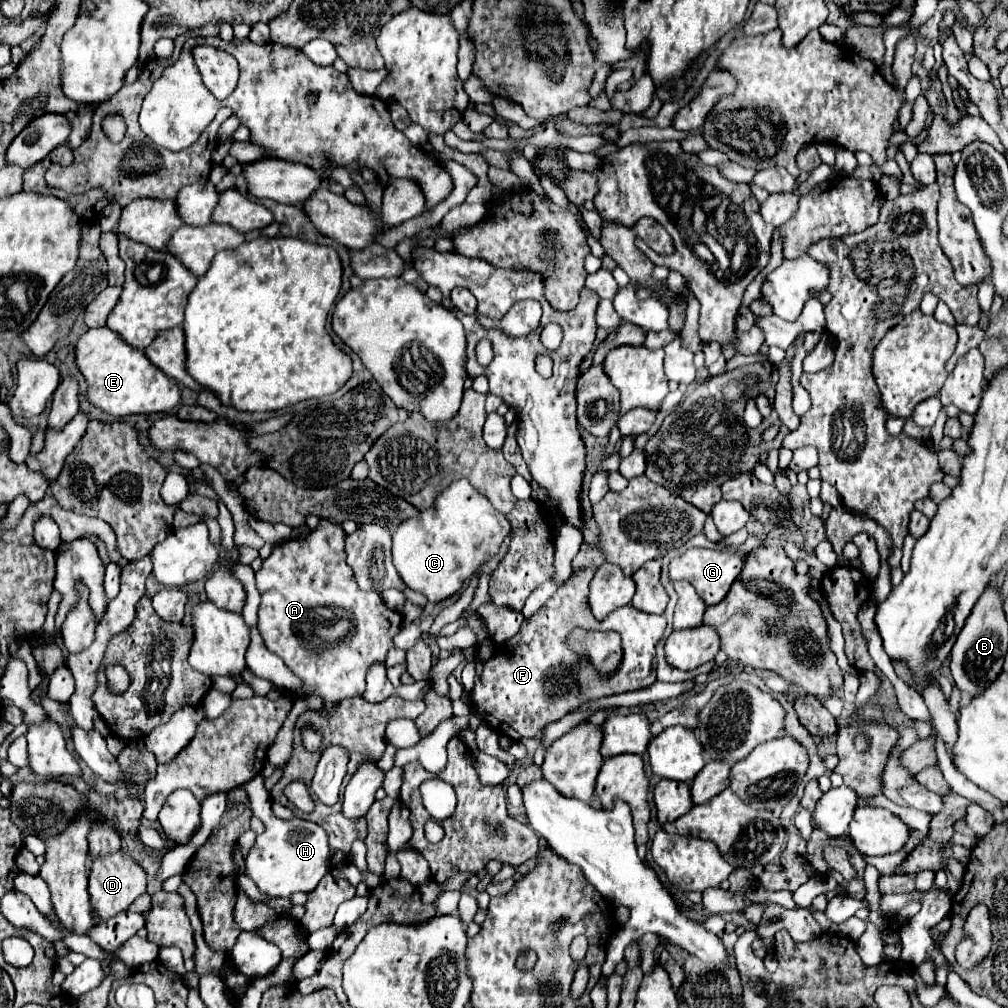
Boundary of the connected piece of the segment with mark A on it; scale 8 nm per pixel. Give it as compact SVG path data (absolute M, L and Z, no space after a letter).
M320 521L320 525L308 535L308 539L304 539L304 541L292 541L292 539L290 539L290 541L286 541L286 543L280 543L278 547L274 547L274 549L272 549L272 555L262 563L260 571L256 573L256 587L258 587L260 597L262 597L260 607L258 607L258 629L260 629L260 635L264 637L266 647L268 647L272 653L280 655L282 661L286 663L286 667L288 667L298 679L302 679L302 689L300 689L300 691L290 691L288 695L290 695L294 701L296 701L296 699L302 699L302 701L304 701L304 699L308 699L310 695L320 697L320 699L322 699L322 709L320 709L320 713L326 715L326 717L338 707L338 703L340 703L342 699L362 695L362 691L364 691L364 687L366 687L364 679L366 679L366 671L370 669L370 663L374 663L374 661L382 663L382 661L386 659L388 651L392 649L392 639L394 639L394 635L396 635L396 633L400 631L400 627L402 627L402 613L398 613L398 611L394 613L394 611L384 603L384 599L382 599L376 591L360 591L360 587L354 583L354 575L352 575L352 571L350 571L350 567L348 567L348 563L346 563L344 539L346 539L346 533L344 533L344 529L342 529L340 525L330 523L330 521Z

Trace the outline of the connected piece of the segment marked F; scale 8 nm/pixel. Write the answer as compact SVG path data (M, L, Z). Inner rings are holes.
M590 569L574 575L544 607L530 619L524 619L520 631L508 641L494 643L494 639L488 637L476 647L476 685L470 693L470 705L482 723L498 735L510 737L512 741L538 737L548 723L562 719L566 713L576 711L586 703L608 695L646 689L656 681L656 677L652 677L654 647L666 629L664 615L646 615L632 605L626 605L612 611L602 621L594 619L588 604L592 575ZM576 627L616 631L622 637L622 663L618 671L612 675L598 675L582 655L568 649L566 637Z

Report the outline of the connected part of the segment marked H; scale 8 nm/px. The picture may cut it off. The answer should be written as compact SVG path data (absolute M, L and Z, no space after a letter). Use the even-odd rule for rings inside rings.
M256 775L244 785L248 795L250 811L266 823L266 831L256 837L254 847L246 857L246 875L258 885L258 889L270 897L290 898L297 892L311 892L320 883L320 879L330 871L330 845L328 835L320 825L292 819L276 819L270 809L270 793L264 787L264 775Z

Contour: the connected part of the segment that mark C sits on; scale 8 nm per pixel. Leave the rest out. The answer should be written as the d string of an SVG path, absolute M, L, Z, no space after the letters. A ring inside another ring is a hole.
M468 479L452 481L436 499L432 509L424 509L416 519L406 519L392 535L392 563L404 583L428 597L430 603L442 601L480 571L510 535L510 521L478 493Z

